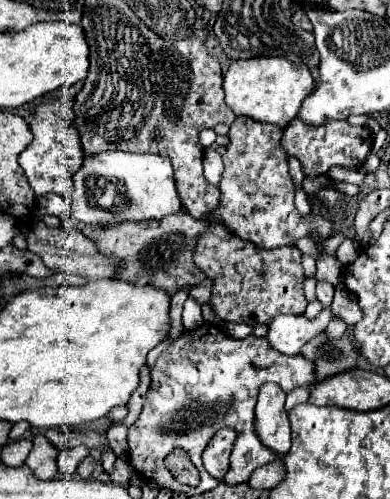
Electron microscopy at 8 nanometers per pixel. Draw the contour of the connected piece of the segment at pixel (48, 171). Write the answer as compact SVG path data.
M47 102L39 104L31 112L31 132L33 132L33 142L21 152L19 156L19 166L23 168L31 188L35 190L37 196L43 196L47 192L55 192L61 196L69 196L73 188L73 174L81 168L83 164L83 150L79 144L79 132L75 124L63 114L61 110L63 102Z

